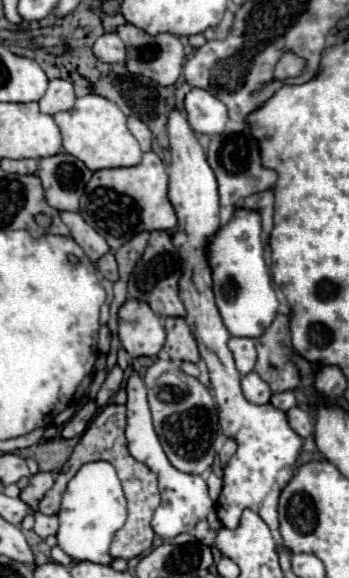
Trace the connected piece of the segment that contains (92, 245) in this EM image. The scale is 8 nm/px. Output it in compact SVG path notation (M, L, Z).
M60 212L60 218L68 226L70 236L78 242L78 246L86 252L86 256L92 262L96 262L100 256L104 256L110 250L106 240L92 226L88 226L78 212Z

